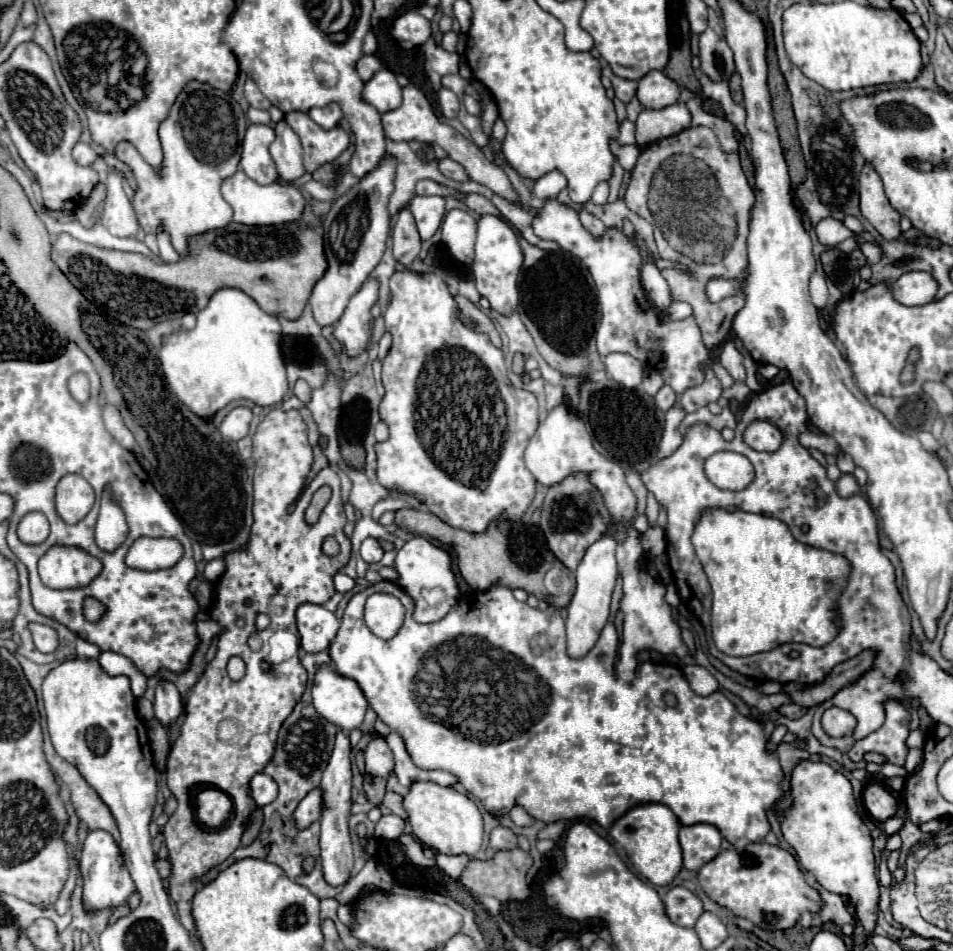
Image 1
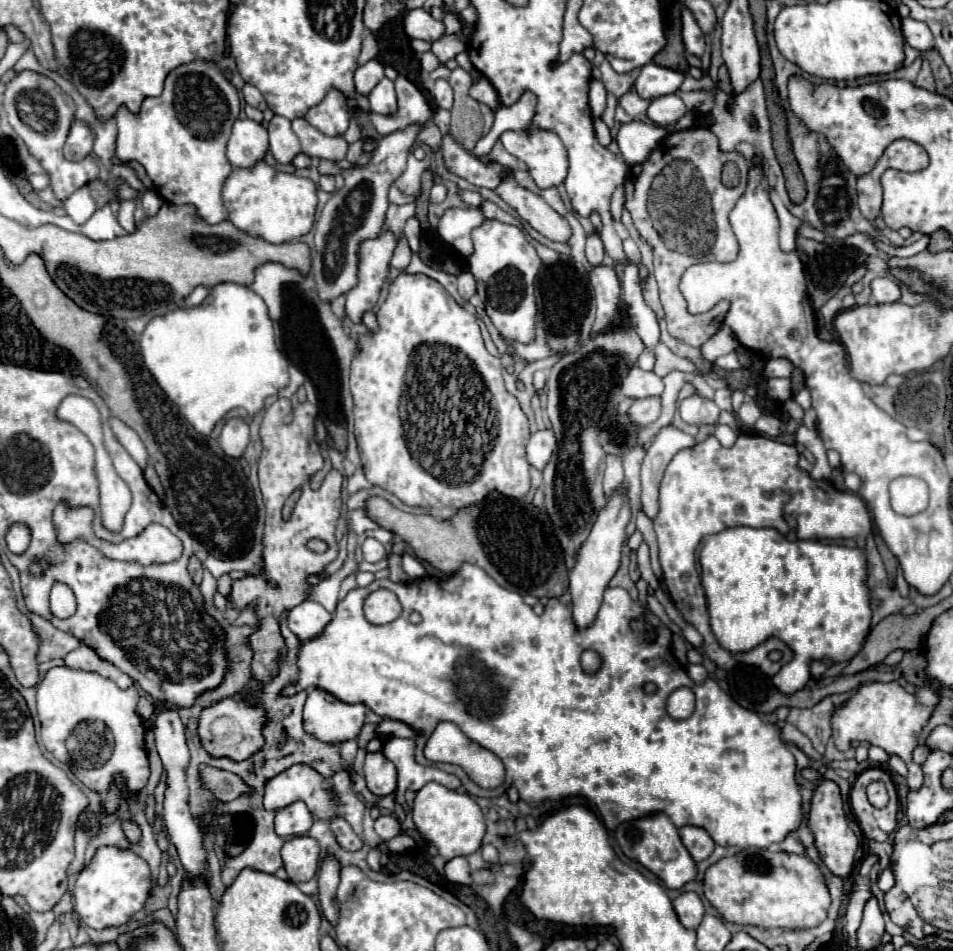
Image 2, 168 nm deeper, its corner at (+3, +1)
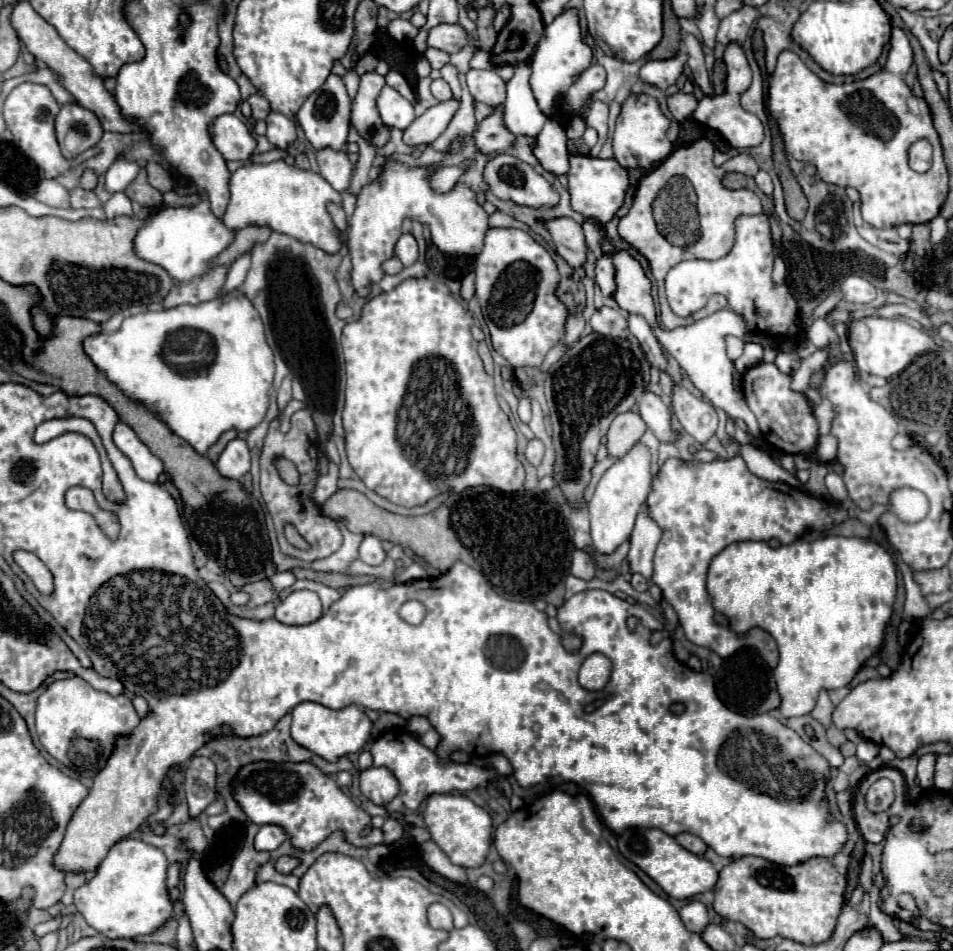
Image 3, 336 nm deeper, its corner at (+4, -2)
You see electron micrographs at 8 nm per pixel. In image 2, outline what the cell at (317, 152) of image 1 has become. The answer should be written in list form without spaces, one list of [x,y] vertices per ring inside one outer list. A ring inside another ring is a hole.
[[[293,119],[293,131],[301,141],[301,153],[317,159],[339,161],[347,153],[347,141],[341,135],[323,135],[305,119]]]

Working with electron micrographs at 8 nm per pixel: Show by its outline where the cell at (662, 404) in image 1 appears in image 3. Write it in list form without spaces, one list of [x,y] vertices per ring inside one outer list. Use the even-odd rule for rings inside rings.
[[[632,410],[616,416],[616,420],[612,422],[606,434],[608,454],[622,458],[642,438],[644,430],[646,430],[644,420],[638,414],[634,414]]]

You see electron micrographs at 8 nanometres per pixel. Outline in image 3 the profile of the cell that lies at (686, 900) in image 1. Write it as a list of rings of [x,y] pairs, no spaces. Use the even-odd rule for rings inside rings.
[[[690,902],[680,910],[680,918],[686,926],[686,930],[694,932],[694,934],[702,934],[704,928],[710,924],[708,920],[708,910],[702,902]]]

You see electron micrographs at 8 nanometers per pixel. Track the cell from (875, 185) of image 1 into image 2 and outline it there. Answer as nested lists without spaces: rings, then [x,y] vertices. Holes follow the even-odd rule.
[[[871,173],[861,175],[857,179],[857,193],[859,193],[861,215],[869,221],[875,221],[881,215],[881,199],[883,199],[879,179],[873,177]]]

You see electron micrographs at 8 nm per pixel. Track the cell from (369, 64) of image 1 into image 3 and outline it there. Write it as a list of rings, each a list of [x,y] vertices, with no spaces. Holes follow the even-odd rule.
[[[376,72],[364,74],[360,78],[360,90],[352,100],[350,112],[350,126],[356,128],[358,136],[362,136],[374,148],[382,148],[390,140],[390,130],[376,110],[376,98],[384,84],[384,76]]]

